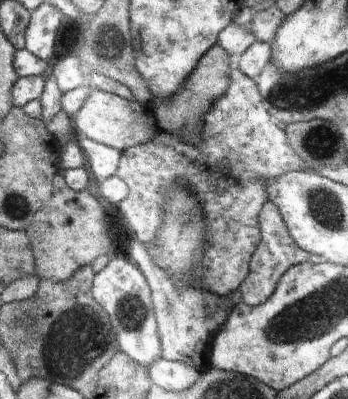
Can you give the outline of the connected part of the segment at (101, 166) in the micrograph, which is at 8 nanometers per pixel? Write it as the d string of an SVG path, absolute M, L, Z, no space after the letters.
M78 135L76 142L81 151L85 151L88 156L90 169L97 179L108 179L110 175L116 173L118 169L118 159L121 157L121 152L116 148L110 148L100 143L94 143L93 140L87 139L85 136Z

